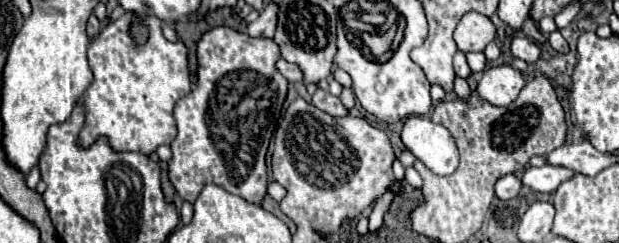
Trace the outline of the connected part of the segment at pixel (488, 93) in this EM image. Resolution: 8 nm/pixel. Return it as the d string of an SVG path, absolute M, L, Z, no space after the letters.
M497 65L483 73L477 83L477 93L491 105L509 105L525 87L525 79L519 69L511 65Z

